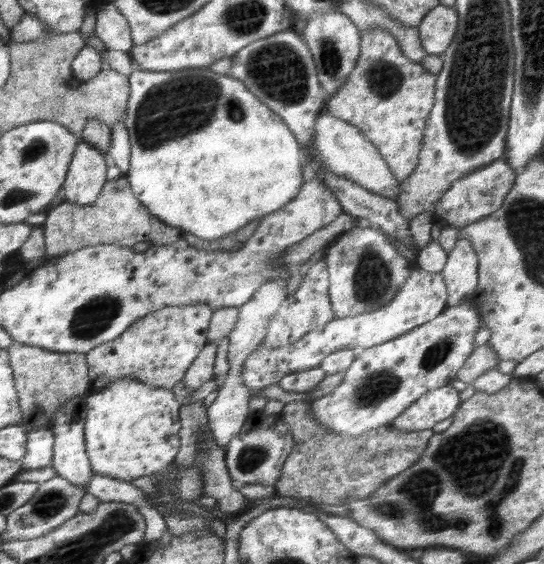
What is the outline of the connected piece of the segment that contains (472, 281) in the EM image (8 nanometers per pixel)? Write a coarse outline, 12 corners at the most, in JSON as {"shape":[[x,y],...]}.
{"shape":[[458,239],[440,272],[448,284],[448,306],[471,299],[478,255]]}

